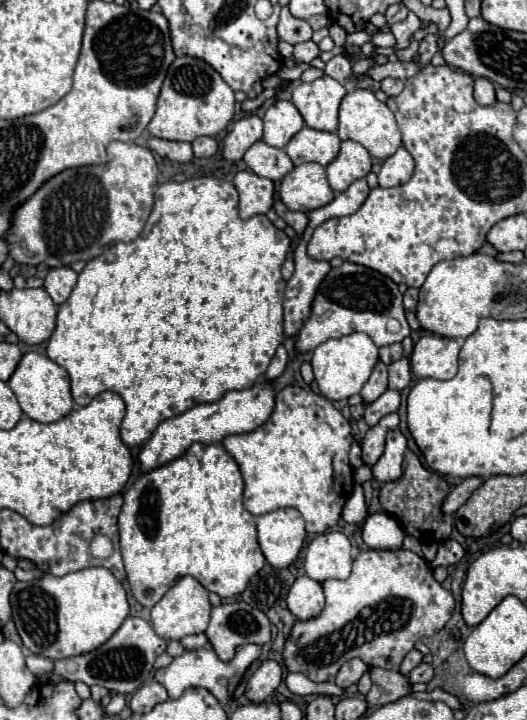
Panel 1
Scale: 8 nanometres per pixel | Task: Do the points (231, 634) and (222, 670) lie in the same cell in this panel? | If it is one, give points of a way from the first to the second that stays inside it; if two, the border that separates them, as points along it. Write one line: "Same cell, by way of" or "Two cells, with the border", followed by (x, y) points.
Two cells, with the border (210, 645), (222, 661), (229, 661), (234, 656), (235, 648), (246, 643), (257, 643), (265, 647)

